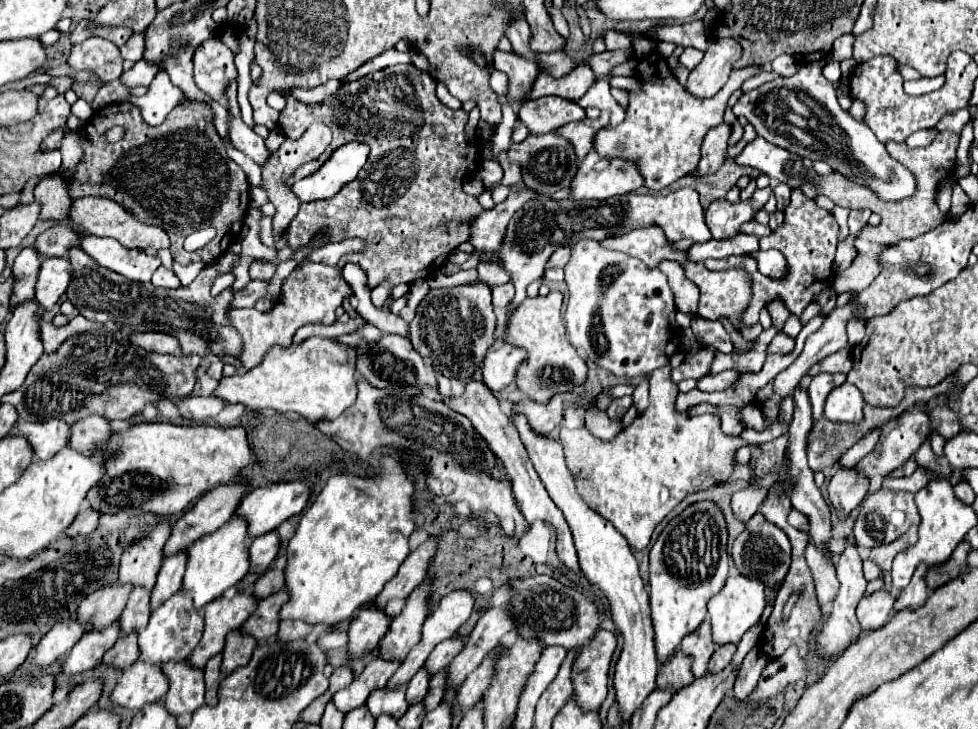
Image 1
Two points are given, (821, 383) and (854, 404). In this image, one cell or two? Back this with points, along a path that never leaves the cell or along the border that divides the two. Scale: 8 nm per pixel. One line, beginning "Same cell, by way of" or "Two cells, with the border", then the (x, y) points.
Two cells, with the border (824, 417), (824, 404), (828, 394), (834, 388), (841, 386), (847, 381)

